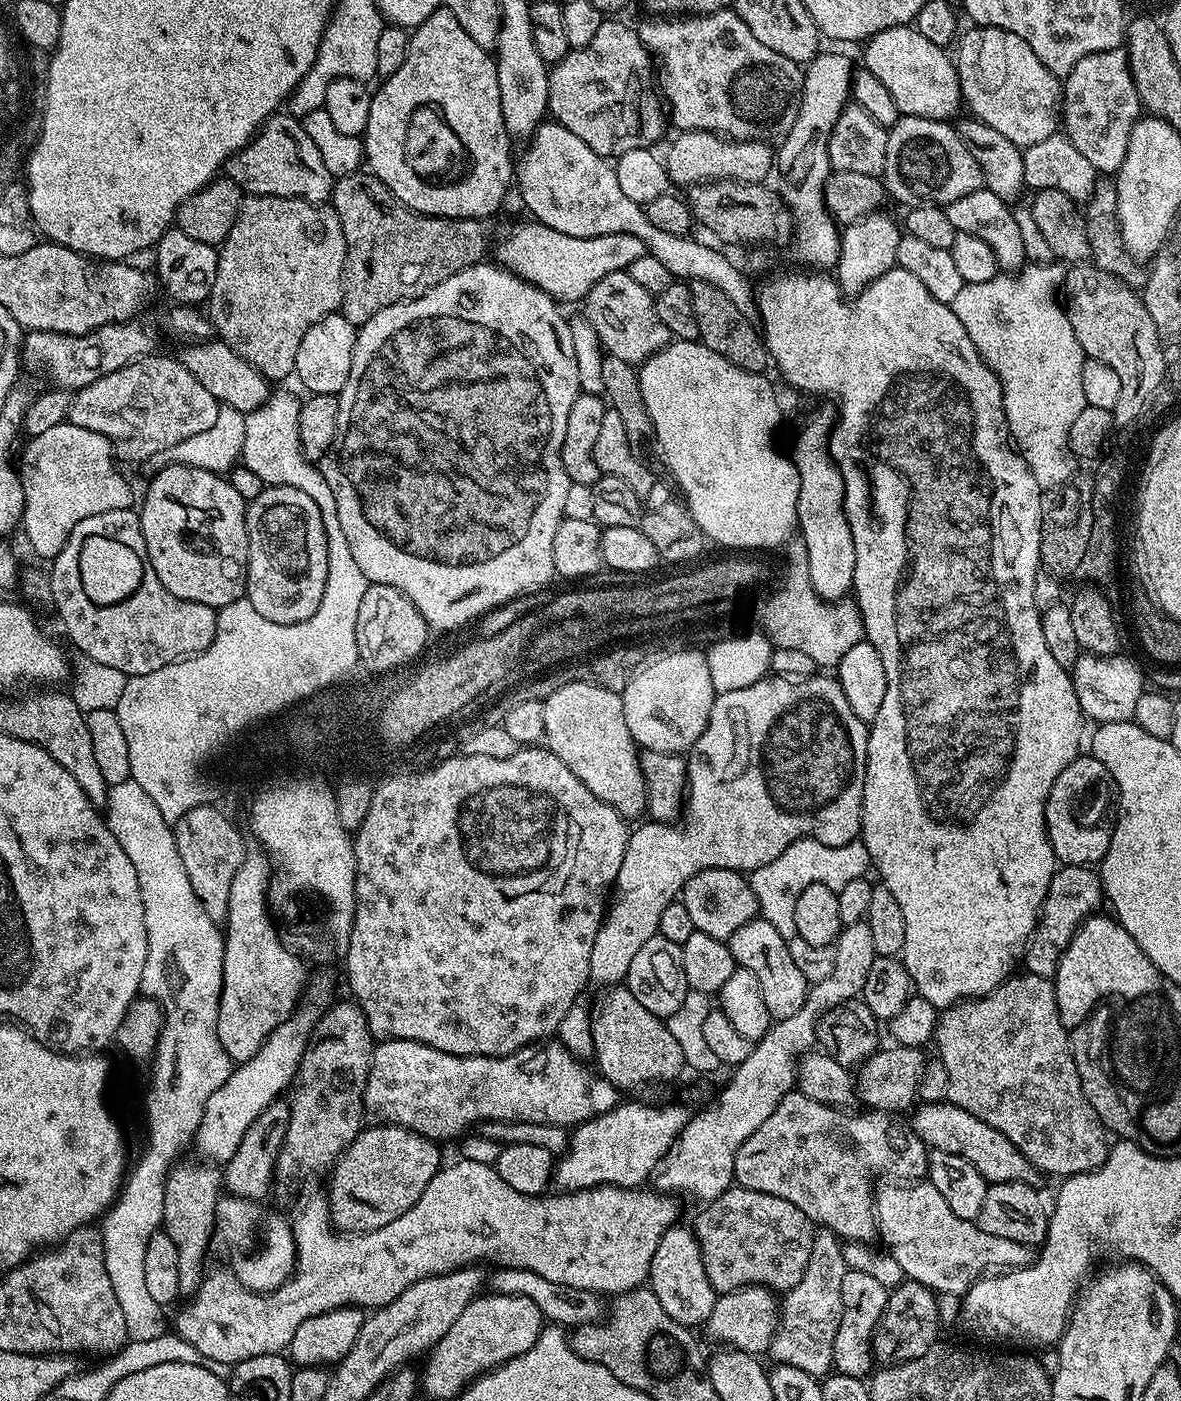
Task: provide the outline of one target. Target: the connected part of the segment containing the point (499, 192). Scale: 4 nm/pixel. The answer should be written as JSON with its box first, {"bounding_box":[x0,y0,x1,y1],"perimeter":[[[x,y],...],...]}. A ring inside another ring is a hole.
{"bounding_box":[362,6,514,220],"perimeter":[[[441,6],[434,14],[430,14],[430,18],[426,18],[426,22],[422,22],[414,29],[408,41],[406,62],[402,62],[402,66],[398,66],[394,75],[387,77],[381,84],[384,85],[372,92],[370,118],[366,122],[366,130],[362,137],[363,159],[366,161],[367,171],[379,178],[407,208],[412,208],[424,216],[441,216],[455,220],[492,218],[492,215],[499,210],[500,203],[503,202],[504,195],[508,192],[508,187],[513,187],[514,184],[513,141],[508,135],[502,118],[502,102],[498,94],[498,74],[493,53],[489,49],[478,46],[478,42],[474,42],[474,38],[470,38],[470,34],[466,34],[466,30],[462,30],[458,18],[454,18],[454,14],[450,14],[447,8]]]}

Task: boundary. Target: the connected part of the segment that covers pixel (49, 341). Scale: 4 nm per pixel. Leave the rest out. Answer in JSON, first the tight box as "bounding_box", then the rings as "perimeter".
{"bounding_box":[22,322,156,390],"perimeter":[[[140,322],[123,324],[107,324],[106,326],[87,332],[81,336],[58,334],[57,332],[28,332],[22,340],[22,360],[32,368],[41,368],[52,379],[55,387],[65,390],[79,390],[98,382],[98,378],[106,378],[106,374],[114,374],[114,370],[122,370],[122,366],[133,364],[135,360],[143,360],[155,353],[156,336]]]}

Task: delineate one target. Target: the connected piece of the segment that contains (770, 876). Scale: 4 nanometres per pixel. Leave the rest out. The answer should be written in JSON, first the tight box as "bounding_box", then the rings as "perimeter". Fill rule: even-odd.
{"bounding_box":[750,838,871,940],"perimeter":[[[859,838],[846,846],[826,846],[817,840],[794,842],[786,846],[786,850],[782,850],[782,854],[774,858],[774,862],[766,862],[766,866],[755,868],[750,873],[750,883],[760,907],[759,915],[766,922],[770,922],[770,926],[774,926],[774,930],[778,930],[784,940],[792,940],[797,936],[794,926],[794,902],[798,902],[798,894],[802,894],[806,886],[821,884],[830,886],[830,890],[836,893],[840,892],[842,886],[854,882],[854,878],[867,877],[871,862],[864,841]]]}

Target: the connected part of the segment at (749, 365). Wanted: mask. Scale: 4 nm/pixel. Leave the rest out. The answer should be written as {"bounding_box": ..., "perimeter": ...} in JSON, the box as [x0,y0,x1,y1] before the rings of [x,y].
{"bounding_box":[691,281,770,373],"perimeter":[[[691,281],[692,301],[694,302],[694,318],[698,318],[698,334],[700,343],[706,345],[714,354],[722,354],[726,362],[738,366],[747,372],[767,373],[770,368],[768,347],[764,345],[764,337],[751,319],[742,315],[741,311],[730,302],[718,286],[710,286],[710,282]]]}

